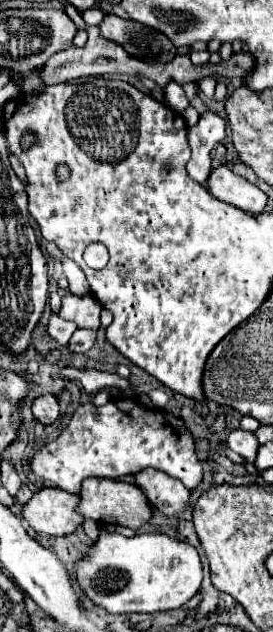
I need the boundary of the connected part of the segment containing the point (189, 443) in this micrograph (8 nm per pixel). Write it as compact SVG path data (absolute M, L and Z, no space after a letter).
M111 398L105 406L81 404L63 432L49 444L41 446L31 458L31 470L53 482L57 488L77 494L81 482L89 476L121 478L145 468L161 470L195 490L203 480L203 466L195 452L195 438L181 417L161 409L145 409L137 400Z

